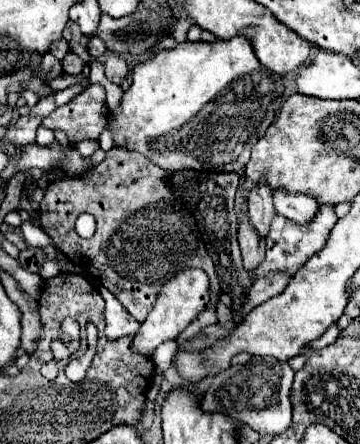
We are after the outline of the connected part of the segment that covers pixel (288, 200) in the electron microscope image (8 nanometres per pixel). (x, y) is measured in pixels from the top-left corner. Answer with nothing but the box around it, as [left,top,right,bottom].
[273,191,319,225]

